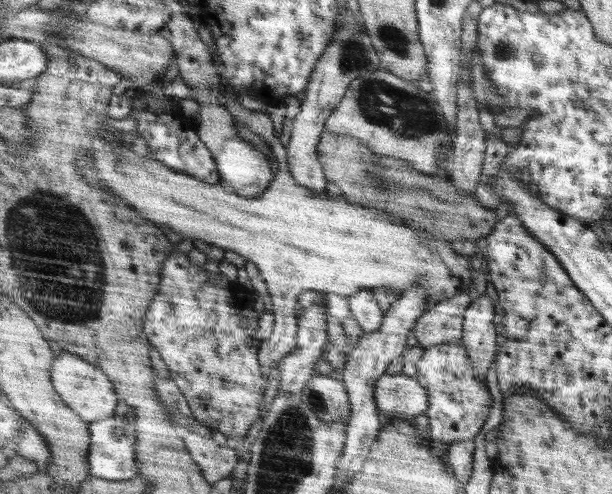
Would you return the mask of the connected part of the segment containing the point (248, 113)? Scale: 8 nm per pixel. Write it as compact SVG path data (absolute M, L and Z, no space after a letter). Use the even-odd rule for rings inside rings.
M222 91L218 100L230 114L245 125L252 133L256 132L270 146L278 169L273 181L269 183L266 192L256 198L247 195L238 196L235 191L228 191L222 184L208 184L202 179L196 179L182 172L174 171L166 167L162 161L153 157L143 157L132 150L121 146L111 147L101 132L93 144L93 153L86 154L78 163L78 171L82 177L96 189L102 189L106 193L114 193L118 199L122 199L126 205L133 207L140 216L154 227L165 232L176 233L184 238L202 239L213 243L226 251L234 251L247 261L252 261L259 269L260 276L264 279L268 293L272 297L272 311L275 315L275 323L271 335L266 338L260 351L261 371L265 372L265 378L272 371L275 363L297 349L297 316L298 295L304 291L318 291L325 295L333 293L344 298L356 294L360 289L372 289L372 287L410 287L416 279L416 283L424 285L428 295L440 295L442 301L454 295L468 293L470 291L470 257L458 255L446 238L424 235L428 239L418 241L416 237L422 237L421 231L414 231L404 220L396 218L390 213L375 211L366 207L350 204L341 195L338 198L328 195L315 194L312 190L298 186L294 177L290 176L287 162L287 149L281 143L279 137L274 136L274 128L270 116L257 115L255 111L245 108L240 102L225 98Z

